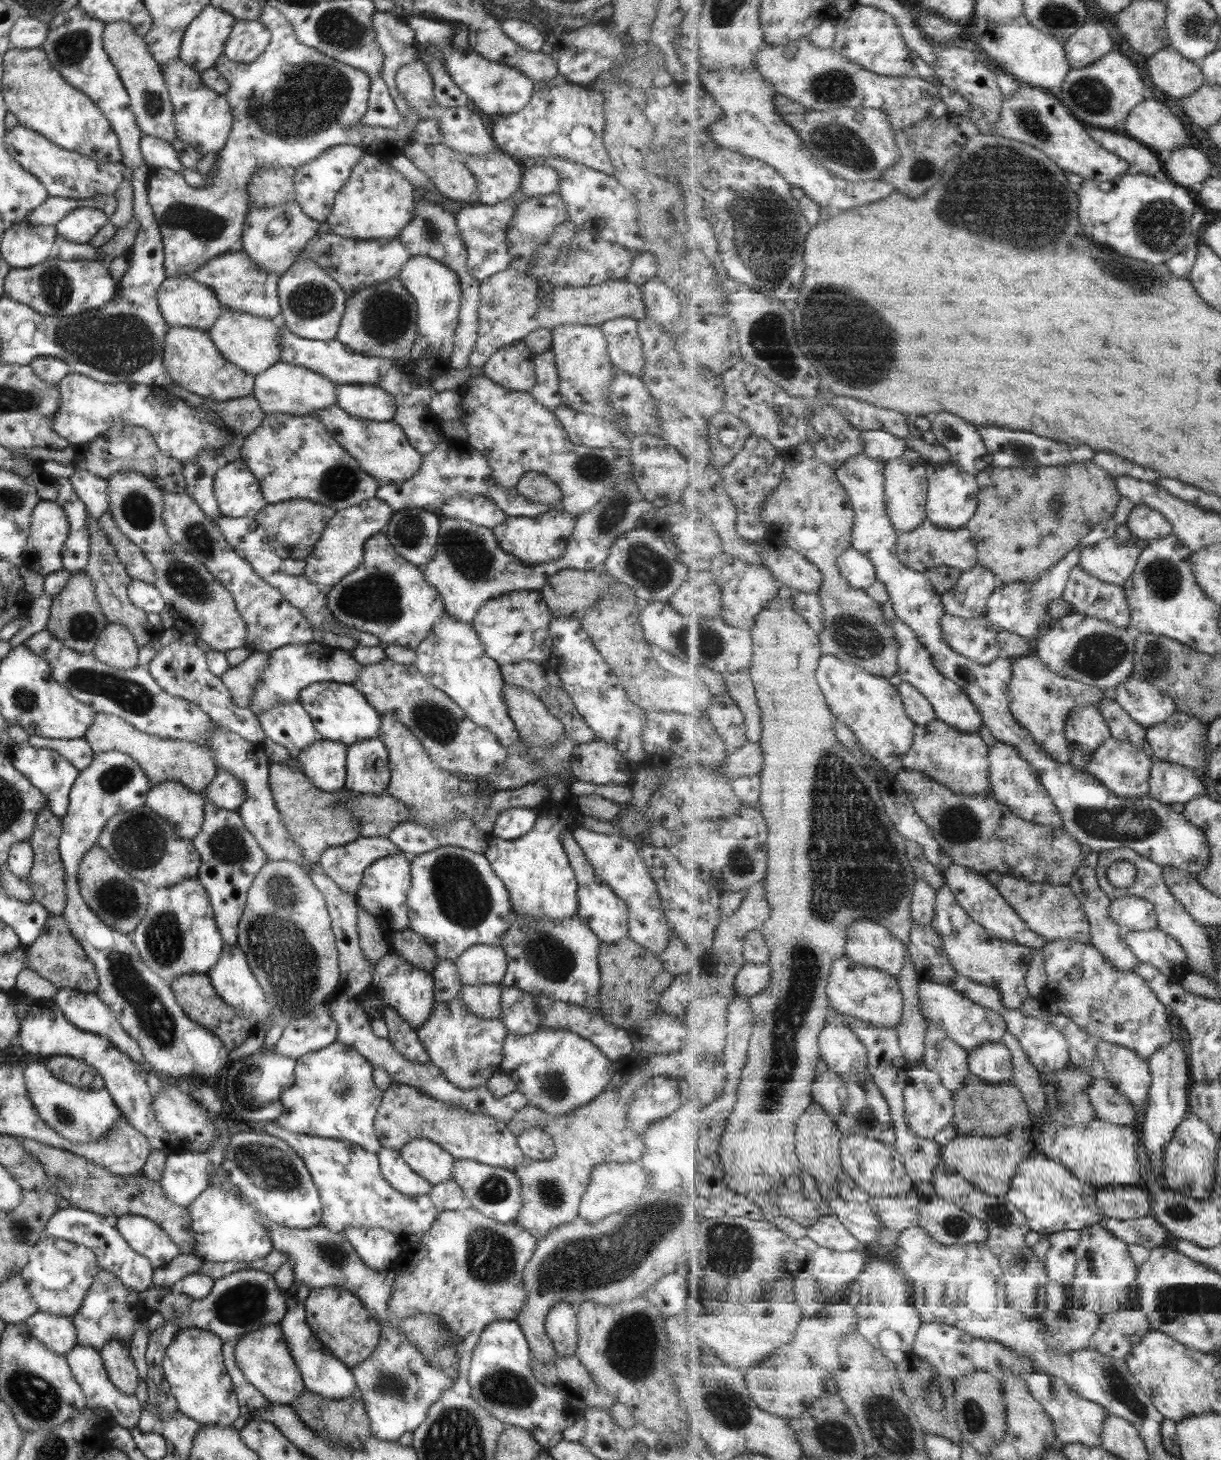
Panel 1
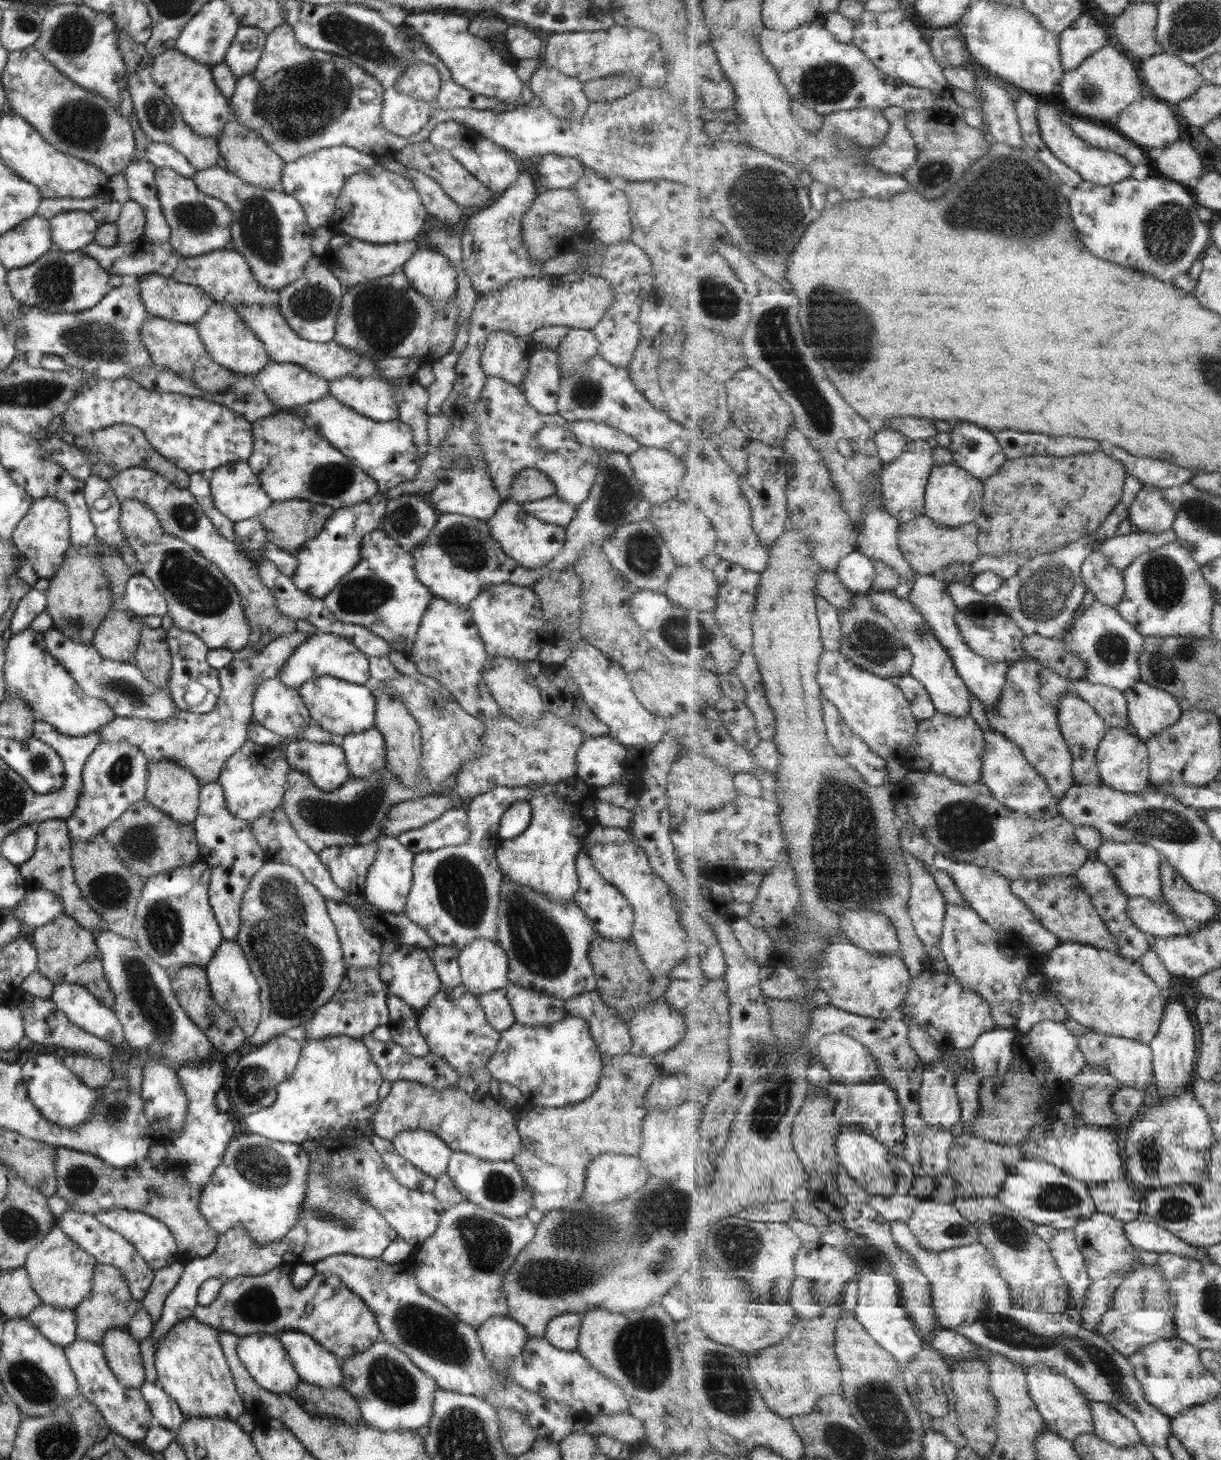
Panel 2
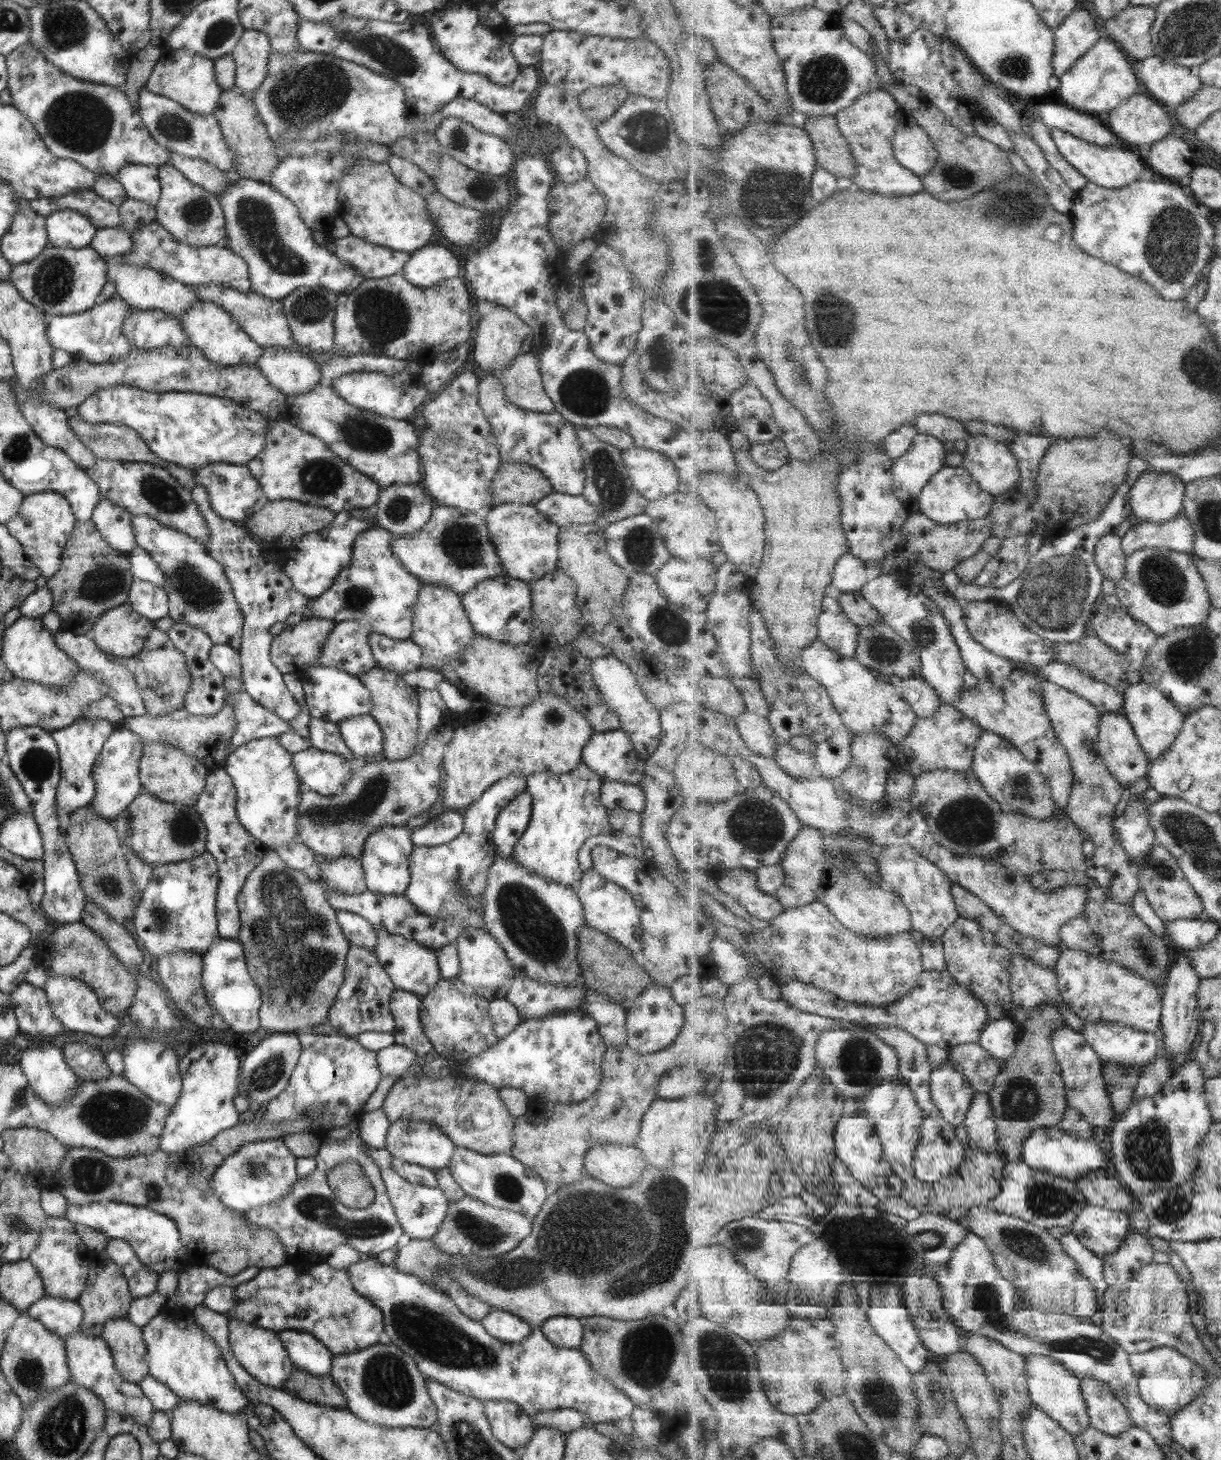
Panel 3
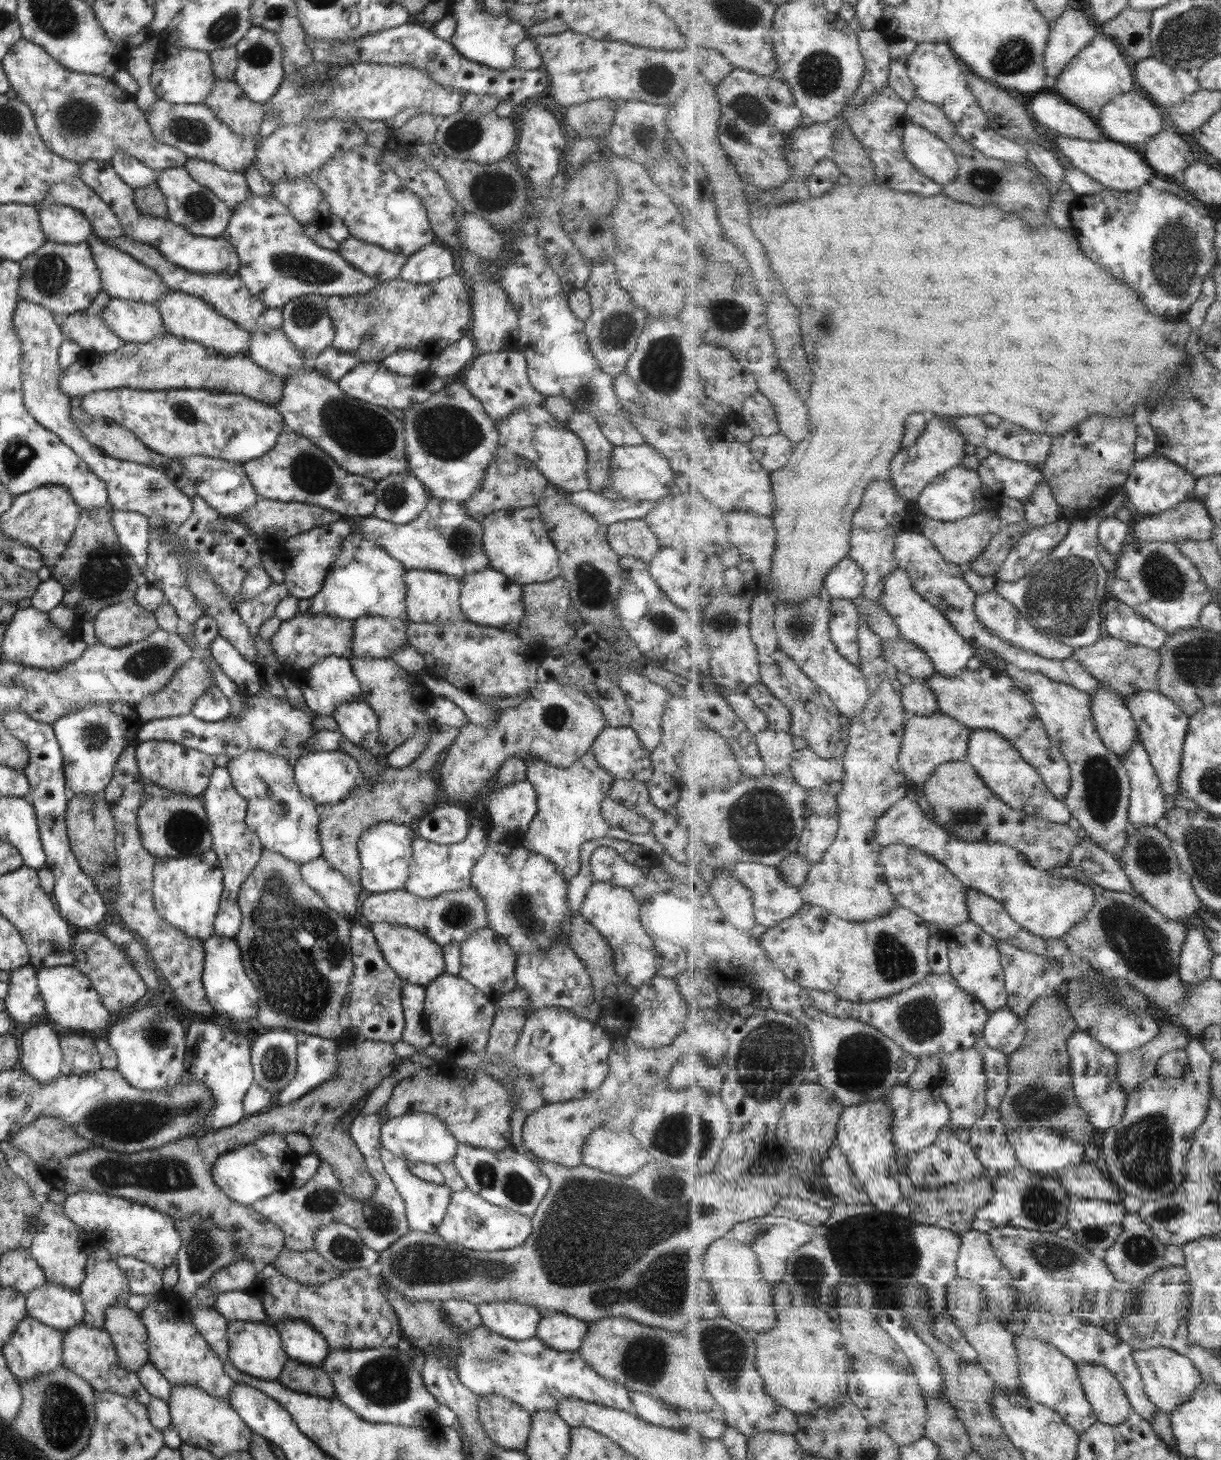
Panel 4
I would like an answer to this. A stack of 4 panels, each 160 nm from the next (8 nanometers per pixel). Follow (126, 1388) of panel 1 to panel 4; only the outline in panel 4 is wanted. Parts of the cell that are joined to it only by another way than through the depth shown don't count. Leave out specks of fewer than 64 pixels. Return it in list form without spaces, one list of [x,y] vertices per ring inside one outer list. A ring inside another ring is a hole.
[[[125,1304],[105,1309],[102,1328],[110,1336],[121,1367],[137,1373],[148,1362],[146,1328],[140,1316]]]

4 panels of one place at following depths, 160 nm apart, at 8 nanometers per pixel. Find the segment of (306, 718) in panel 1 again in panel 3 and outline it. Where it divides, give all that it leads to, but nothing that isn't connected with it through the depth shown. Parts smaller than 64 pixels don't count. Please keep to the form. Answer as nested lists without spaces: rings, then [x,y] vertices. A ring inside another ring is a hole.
[[[195,485],[190,490],[191,498],[195,501],[203,520],[208,526],[209,536],[205,542],[205,550],[211,558],[223,567],[226,579],[231,585],[235,600],[243,615],[240,647],[238,648],[241,663],[240,683],[245,691],[259,706],[278,716],[286,723],[299,714],[299,705],[283,684],[281,673],[271,664],[270,642],[272,636],[269,627],[275,622],[284,622],[290,614],[299,614],[306,618],[306,608],[309,597],[297,592],[289,577],[276,567],[275,562],[265,559],[265,554],[253,536],[232,520],[225,520],[211,510],[206,490],[201,485]],[[372,632],[367,633],[367,644],[373,660],[387,671],[404,673],[419,669],[421,651],[410,638],[393,640]]]

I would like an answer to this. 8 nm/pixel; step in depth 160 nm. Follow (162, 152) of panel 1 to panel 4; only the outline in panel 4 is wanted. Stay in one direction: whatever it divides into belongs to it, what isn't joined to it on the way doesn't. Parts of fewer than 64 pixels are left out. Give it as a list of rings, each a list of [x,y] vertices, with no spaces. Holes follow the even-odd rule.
[[[189,157],[183,167],[197,184],[208,188],[227,208],[249,194],[244,171],[231,172],[206,160]]]

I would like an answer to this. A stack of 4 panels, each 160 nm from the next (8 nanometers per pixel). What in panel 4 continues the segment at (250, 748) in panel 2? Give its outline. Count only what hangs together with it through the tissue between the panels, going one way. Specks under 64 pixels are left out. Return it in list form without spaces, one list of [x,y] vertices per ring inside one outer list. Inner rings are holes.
[[[243,752],[227,761],[233,789],[245,800],[245,825],[255,833],[263,849],[276,852],[295,864],[321,857],[316,804],[299,793],[288,760],[271,752]]]

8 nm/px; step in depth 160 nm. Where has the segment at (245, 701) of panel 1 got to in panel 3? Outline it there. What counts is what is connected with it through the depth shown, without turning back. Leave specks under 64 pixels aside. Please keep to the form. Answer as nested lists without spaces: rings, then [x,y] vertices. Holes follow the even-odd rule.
[[[305,618],[295,625],[287,625],[270,642],[271,664],[281,674],[301,672],[313,666],[320,646],[335,622],[319,618]],[[224,677],[224,701],[222,707],[211,716],[191,715],[185,709],[175,709],[173,712],[160,715],[143,715],[136,717],[124,717],[122,726],[136,734],[143,744],[160,742],[169,747],[179,749],[179,751],[195,757],[199,763],[205,766],[207,771],[215,771],[224,765],[225,751],[236,725],[234,712],[230,702],[227,700],[228,694],[236,692],[242,688],[239,679],[235,677]]]

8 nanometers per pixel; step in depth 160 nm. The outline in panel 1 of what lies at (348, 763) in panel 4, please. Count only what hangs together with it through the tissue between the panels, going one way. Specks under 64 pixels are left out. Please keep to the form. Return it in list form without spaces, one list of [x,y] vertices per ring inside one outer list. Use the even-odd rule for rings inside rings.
[[[319,739],[294,759],[307,782],[322,792],[333,793],[344,788],[346,751],[344,744]]]

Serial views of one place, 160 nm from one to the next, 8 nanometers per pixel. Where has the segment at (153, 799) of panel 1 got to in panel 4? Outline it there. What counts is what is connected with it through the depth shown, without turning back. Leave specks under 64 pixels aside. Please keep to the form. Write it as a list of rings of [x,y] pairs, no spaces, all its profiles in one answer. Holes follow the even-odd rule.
[[[166,740],[137,741],[135,745],[137,771],[144,785],[153,784],[175,795],[190,798],[199,798],[207,788],[211,771],[215,767],[211,756]]]

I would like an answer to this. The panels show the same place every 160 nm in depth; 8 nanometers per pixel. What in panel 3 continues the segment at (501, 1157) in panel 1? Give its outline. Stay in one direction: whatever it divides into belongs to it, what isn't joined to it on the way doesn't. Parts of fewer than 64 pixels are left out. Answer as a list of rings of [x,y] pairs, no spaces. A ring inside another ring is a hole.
[[[405,1074],[389,1087],[380,1109],[385,1113],[389,1124],[397,1120],[422,1120],[435,1125],[455,1147],[471,1149],[485,1156],[501,1153],[509,1155],[511,1152],[514,1118],[501,1102],[498,1089],[475,1077],[463,1075],[451,1078],[449,1074],[447,1078],[429,1078],[423,1075]]]

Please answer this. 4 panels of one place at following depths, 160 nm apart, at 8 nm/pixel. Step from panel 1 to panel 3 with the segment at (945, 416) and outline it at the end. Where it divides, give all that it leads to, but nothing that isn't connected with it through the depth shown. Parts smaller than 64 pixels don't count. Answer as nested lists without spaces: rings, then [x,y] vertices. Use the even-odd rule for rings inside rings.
[[[988,432],[987,434],[969,437],[966,444],[967,448],[966,453],[963,454],[962,466],[978,481],[983,490],[995,496],[1011,490],[1013,487],[1018,488],[1022,478],[1018,460],[1014,452],[1011,452],[1011,449],[1005,443],[995,440],[991,432]]]

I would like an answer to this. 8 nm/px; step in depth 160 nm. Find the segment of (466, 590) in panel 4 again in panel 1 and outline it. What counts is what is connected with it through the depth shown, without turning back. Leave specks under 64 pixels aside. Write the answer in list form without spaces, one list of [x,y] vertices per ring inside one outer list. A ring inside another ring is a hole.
[[[513,591],[486,600],[470,625],[483,643],[484,653],[498,665],[531,660],[542,663],[549,658],[551,638],[548,632],[551,612],[538,591]]]

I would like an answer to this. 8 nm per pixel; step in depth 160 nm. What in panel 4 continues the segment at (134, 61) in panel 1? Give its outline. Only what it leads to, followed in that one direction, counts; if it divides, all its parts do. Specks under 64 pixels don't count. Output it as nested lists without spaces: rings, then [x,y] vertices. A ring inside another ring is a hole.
[[[155,99],[144,117],[157,141],[175,147],[186,157],[206,160],[231,172],[242,172],[256,156],[254,140],[231,132],[203,103],[171,104]]]

